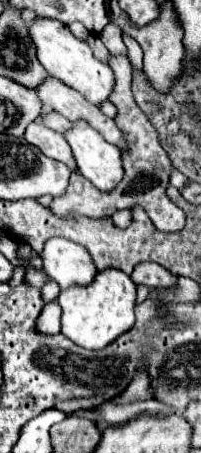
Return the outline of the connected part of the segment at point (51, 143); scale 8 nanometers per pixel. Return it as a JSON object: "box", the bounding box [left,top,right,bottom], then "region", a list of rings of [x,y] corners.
{"box":[25,122,77,172],"region":[[[33,122],[27,126],[25,130],[25,140],[33,146],[37,146],[45,156],[57,160],[57,162],[63,162],[65,166],[69,166],[71,172],[77,172],[77,164],[75,164],[75,158],[73,158],[73,152],[71,152],[71,146],[67,144],[67,140],[49,130],[43,122]]]}

